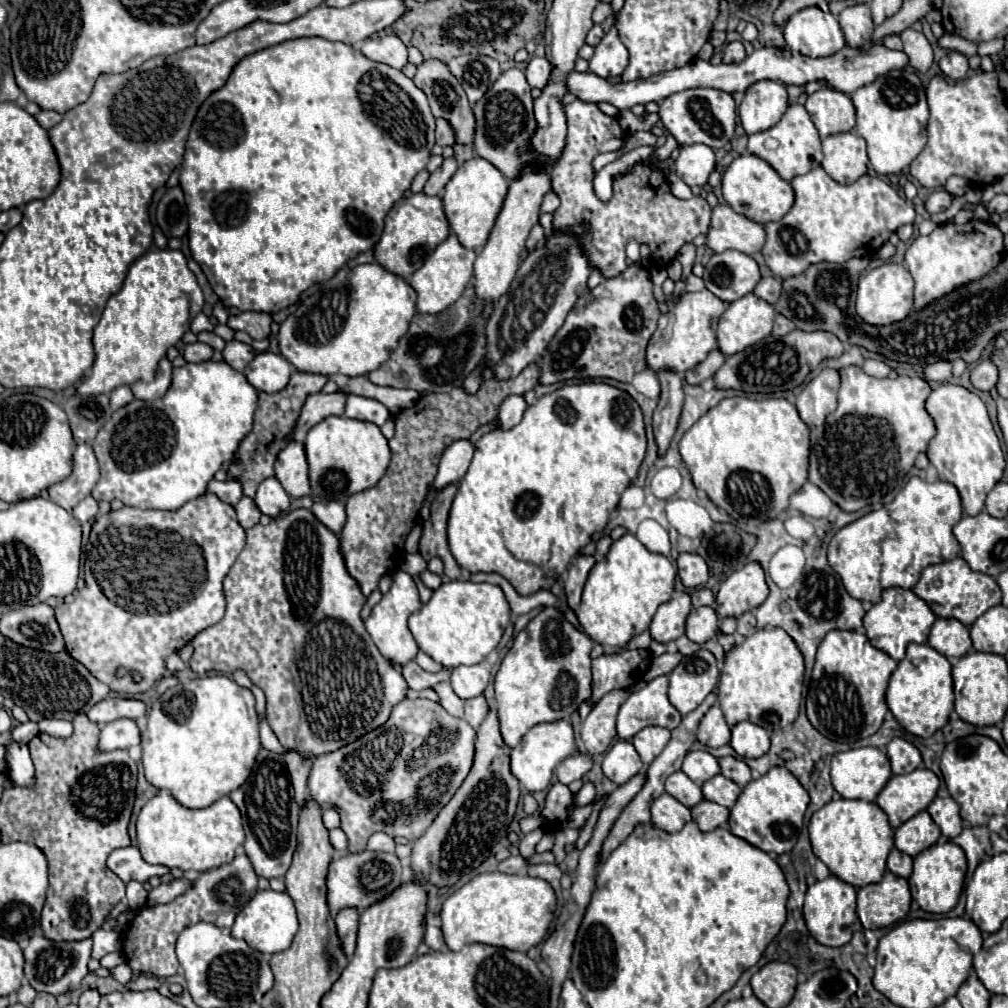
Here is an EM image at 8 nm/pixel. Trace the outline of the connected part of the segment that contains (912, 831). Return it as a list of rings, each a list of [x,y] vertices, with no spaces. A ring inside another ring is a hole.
[[[923,810],[895,830],[895,846],[909,856],[917,856],[919,852],[933,846],[939,836],[939,826]]]

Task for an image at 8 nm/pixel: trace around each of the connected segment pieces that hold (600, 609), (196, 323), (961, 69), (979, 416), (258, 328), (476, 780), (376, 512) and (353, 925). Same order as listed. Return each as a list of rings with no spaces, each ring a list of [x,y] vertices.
[[[633,534],[621,536],[613,542],[609,554],[601,558],[583,588],[577,618],[585,634],[607,648],[621,648],[633,636],[645,632],[657,608],[673,594],[677,568],[663,554],[649,552]]]
[[[199,312],[199,314],[195,316],[195,320],[191,322],[191,332],[193,332],[193,334],[213,332],[213,330],[215,330],[215,326],[209,322],[209,318],[207,318],[203,312]]]
[[[947,52],[941,62],[939,62],[941,70],[945,76],[949,76],[951,80],[963,80],[969,74],[969,66],[967,66],[967,58],[959,52]]]
[[[941,384],[931,390],[925,410],[937,428],[937,434],[929,442],[927,458],[935,466],[939,478],[951,482],[959,490],[963,510],[969,516],[977,516],[983,510],[987,494],[1001,480],[1005,470],[1005,456],[991,426],[987,408],[977,394],[965,390],[963,386]]]
[[[241,312],[237,316],[229,316],[227,326],[233,330],[245,330],[253,340],[263,340],[271,332],[271,314],[267,312]]]
[[[491,708],[483,724],[477,728],[475,760],[469,776],[463,780],[449,804],[443,806],[425,834],[413,842],[411,868],[417,878],[433,882],[439,888],[453,886],[461,880],[461,876],[469,874],[475,866],[489,858],[491,848],[507,836],[519,798],[519,782],[509,770],[509,754],[511,748],[505,746],[499,732],[497,710]]]
[[[539,362],[529,364],[519,376],[509,378],[509,380],[495,378],[493,370],[489,366],[485,366],[483,368],[483,382],[481,382],[481,386],[475,394],[467,394],[463,388],[451,390],[447,394],[427,394],[427,396],[419,398],[415,406],[405,408],[405,410],[401,410],[401,414],[395,416],[395,436],[389,440],[391,462],[389,462],[387,474],[373,488],[367,488],[359,494],[349,496],[347,508],[345,508],[347,510],[347,522],[345,522],[345,528],[339,536],[341,552],[345,556],[347,570],[359,582],[365,596],[369,596],[373,590],[377,590],[381,576],[385,576],[387,572],[391,572],[393,568],[397,568],[401,564],[401,560],[405,556],[405,548],[403,548],[405,538],[409,536],[409,532],[415,526],[421,502],[425,500],[427,488],[437,474],[437,464],[439,464],[439,456],[443,454],[443,450],[459,438],[469,438],[479,426],[489,424],[497,416],[497,410],[507,396],[525,394],[525,392],[533,390],[539,384],[539,378],[541,378]]]
[[[345,908],[337,914],[335,918],[335,924],[337,924],[337,932],[339,932],[339,938],[343,942],[343,950],[347,954],[347,958],[353,956],[353,950],[355,950],[355,944],[357,944],[357,930],[359,930],[359,910],[353,910],[353,908]]]

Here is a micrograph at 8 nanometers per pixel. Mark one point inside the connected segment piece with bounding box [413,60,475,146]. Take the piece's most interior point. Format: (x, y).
(446, 96)

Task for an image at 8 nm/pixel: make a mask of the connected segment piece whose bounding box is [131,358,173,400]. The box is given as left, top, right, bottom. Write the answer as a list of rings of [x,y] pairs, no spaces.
[[[163,358],[159,362],[155,380],[151,380],[151,382],[133,382],[131,390],[133,390],[135,398],[139,398],[139,400],[157,400],[157,398],[165,396],[165,392],[169,390],[171,376],[173,376],[173,366],[167,358]]]

